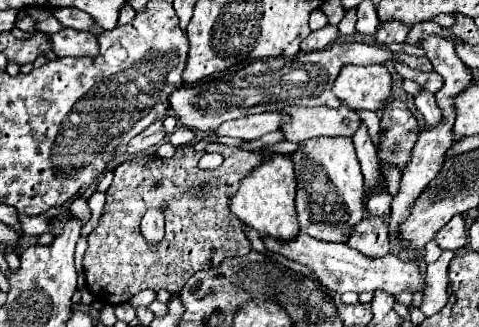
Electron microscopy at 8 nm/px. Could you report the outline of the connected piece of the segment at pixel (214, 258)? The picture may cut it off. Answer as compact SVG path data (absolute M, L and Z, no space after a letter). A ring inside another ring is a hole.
M210 143L204 151L192 151L190 145L178 147L176 155L168 161L162 161L160 157L144 155L134 161L126 161L116 167L114 181L110 189L106 191L106 207L102 213L102 219L98 227L88 235L88 249L84 253L84 273L86 273L86 289L98 299L100 303L108 305L120 305L128 303L136 293L144 289L166 289L170 293L180 293L184 283L204 267L216 267L228 257L238 257L250 253L252 245L244 235L244 223L234 219L232 211L228 209L228 199L236 195L240 179L252 171L258 163L262 163L260 153L248 153L238 147L226 147L218 143ZM204 153L220 153L224 157L224 163L216 169L202 171L198 169L198 161ZM156 207L164 211L166 215L166 233L160 243L150 245L142 237L138 225L142 219L142 211Z

